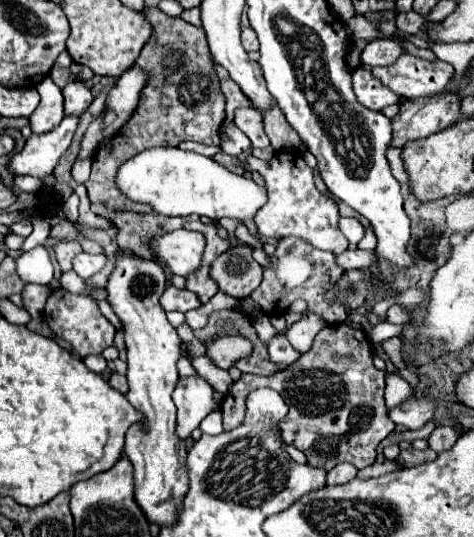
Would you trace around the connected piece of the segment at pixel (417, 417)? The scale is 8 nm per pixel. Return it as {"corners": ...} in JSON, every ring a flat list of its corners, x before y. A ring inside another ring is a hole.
{"corners":[[417,398,411,402,403,402,389,412,389,418,397,426,405,426,407,430,419,430,433,418,435,404,437,402,429,398]]}

